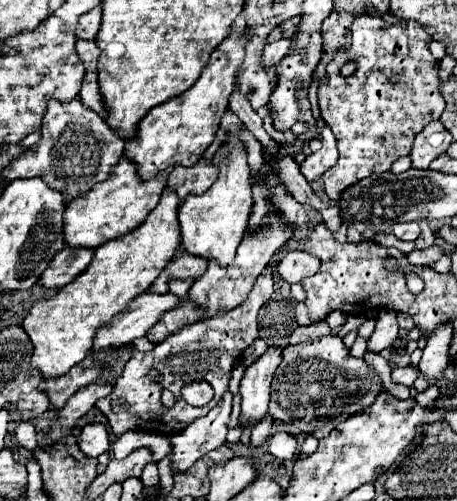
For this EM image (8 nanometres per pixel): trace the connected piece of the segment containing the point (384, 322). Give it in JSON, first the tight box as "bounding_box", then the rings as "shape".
{"bounding_box":[367,310,399,354],"shape":[[[381,310],[375,332],[367,340],[367,350],[379,354],[381,350],[389,348],[397,338],[399,338],[399,326],[395,320],[395,312],[393,310]]]}

